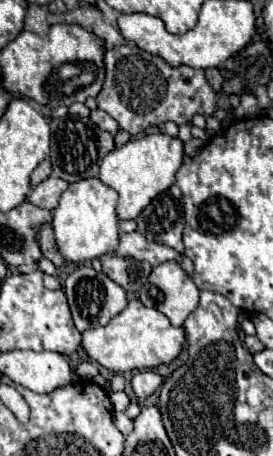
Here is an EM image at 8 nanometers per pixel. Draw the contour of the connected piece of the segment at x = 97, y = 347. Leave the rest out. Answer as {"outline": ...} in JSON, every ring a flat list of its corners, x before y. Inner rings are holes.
{"outline":[[133,298,121,314,109,320,109,324,85,330,81,346,103,368,111,372,127,372,155,368,159,364,173,362,179,356,183,342,185,342,183,328,173,328,163,314,145,308,137,298]]}

